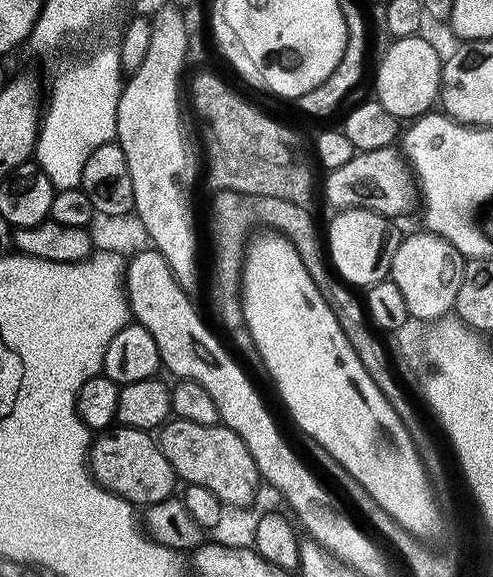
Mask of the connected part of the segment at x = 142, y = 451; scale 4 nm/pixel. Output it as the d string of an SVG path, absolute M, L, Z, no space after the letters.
M122 427L103 431L92 440L89 454L91 476L111 493L130 501L132 506L150 507L176 492L177 474L159 450L158 440L150 432Z

